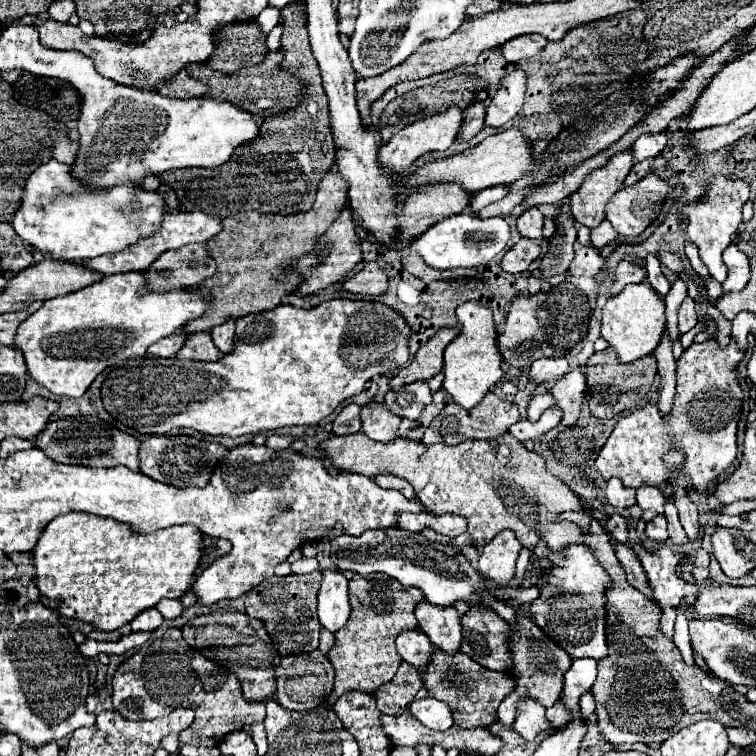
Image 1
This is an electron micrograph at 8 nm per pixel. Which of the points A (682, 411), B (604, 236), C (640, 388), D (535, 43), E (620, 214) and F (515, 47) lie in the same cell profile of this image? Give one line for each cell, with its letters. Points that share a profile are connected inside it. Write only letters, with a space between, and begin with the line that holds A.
A
B
C
D F
E

